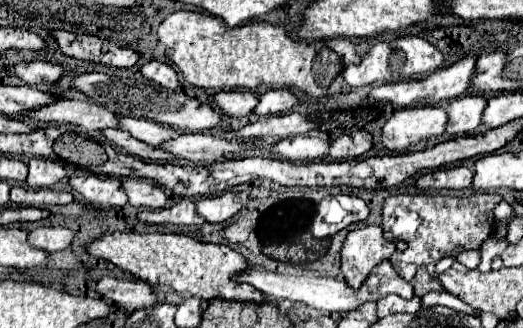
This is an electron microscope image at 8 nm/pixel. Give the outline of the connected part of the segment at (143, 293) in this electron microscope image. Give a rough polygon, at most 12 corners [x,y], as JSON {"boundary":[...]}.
{"boundary":[[98,280],[100,296],[128,312],[156,304],[152,286],[142,280]]}

